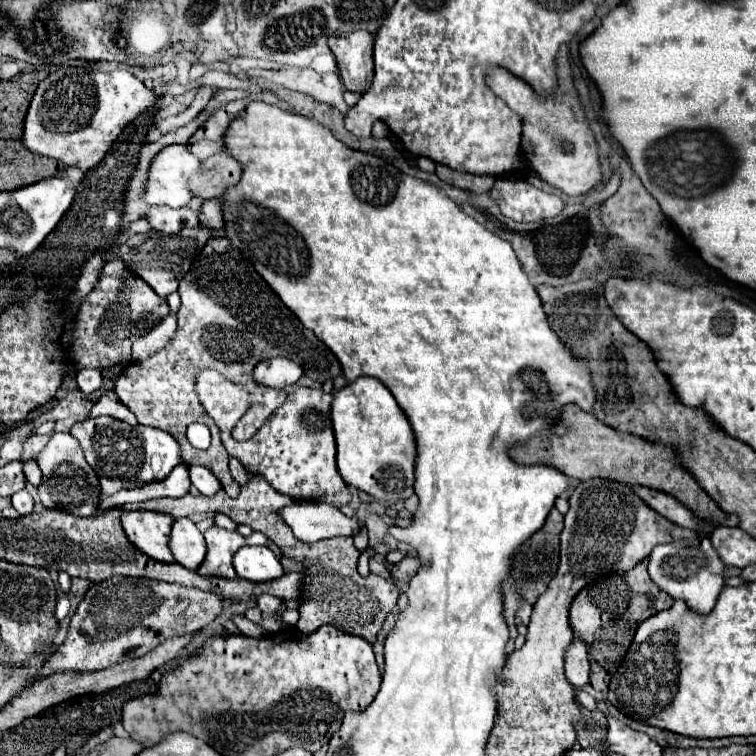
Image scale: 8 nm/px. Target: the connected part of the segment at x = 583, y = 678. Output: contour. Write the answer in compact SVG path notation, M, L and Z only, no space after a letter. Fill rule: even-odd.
M575 634L571 648L565 654L565 676L567 680L575 686L581 688L589 684L589 660L587 660L587 650L581 638Z

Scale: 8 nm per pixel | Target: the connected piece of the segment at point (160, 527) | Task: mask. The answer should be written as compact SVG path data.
M121 512L121 524L137 550L157 562L175 562L169 550L171 516L157 512Z

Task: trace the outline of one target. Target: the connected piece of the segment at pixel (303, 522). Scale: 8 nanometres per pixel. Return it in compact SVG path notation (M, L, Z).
M325 502L285 506L279 514L301 542L317 542L333 536L357 536L361 532L359 520L345 516L339 508Z

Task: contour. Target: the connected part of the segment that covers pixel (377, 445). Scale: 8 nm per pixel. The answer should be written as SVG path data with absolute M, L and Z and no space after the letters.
M361 376L337 390L331 402L331 424L337 442L337 468L349 486L391 502L405 500L413 494L413 430L381 380Z

